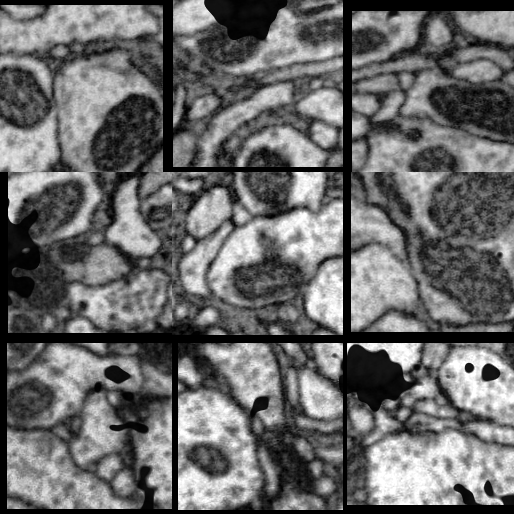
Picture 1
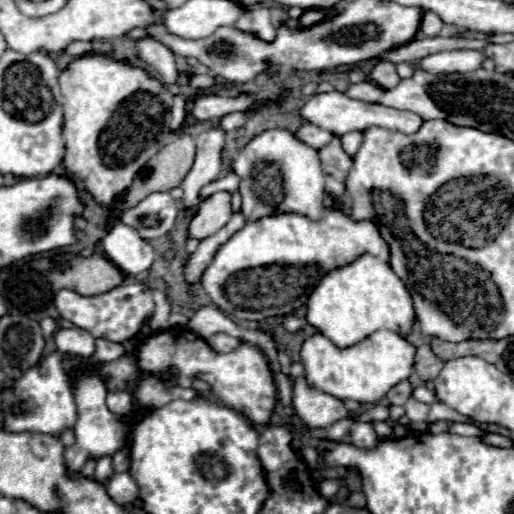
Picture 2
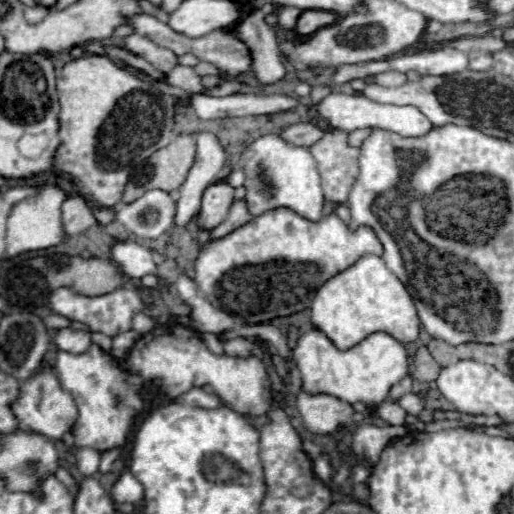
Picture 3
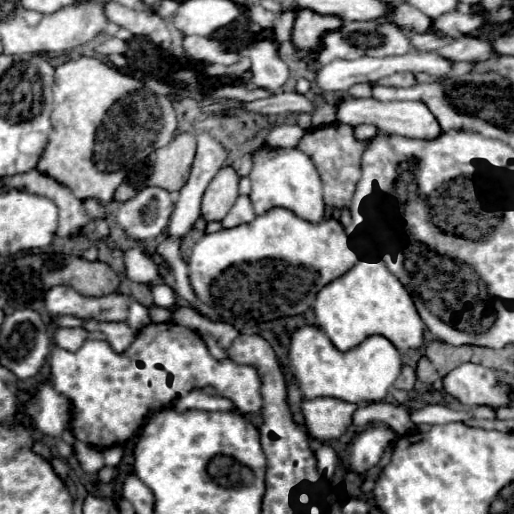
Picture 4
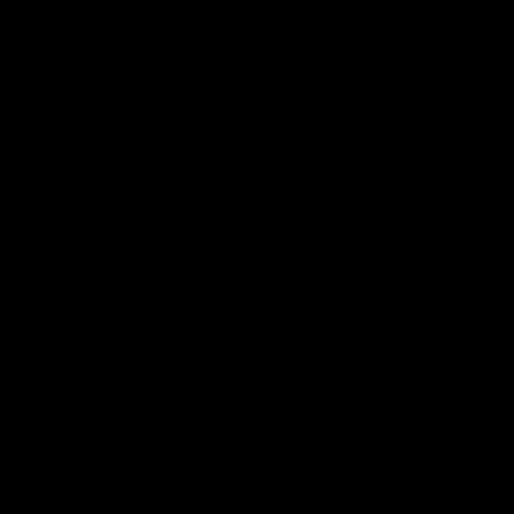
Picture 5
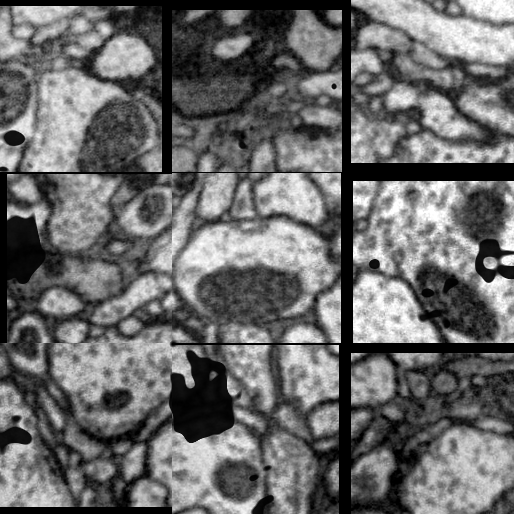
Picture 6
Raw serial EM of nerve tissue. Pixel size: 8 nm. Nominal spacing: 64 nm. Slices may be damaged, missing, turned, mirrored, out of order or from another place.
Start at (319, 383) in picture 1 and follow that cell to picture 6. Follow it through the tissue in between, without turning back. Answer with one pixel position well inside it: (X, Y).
(330, 420)

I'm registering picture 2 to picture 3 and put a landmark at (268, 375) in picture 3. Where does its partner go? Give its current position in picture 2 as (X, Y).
(268, 375)

